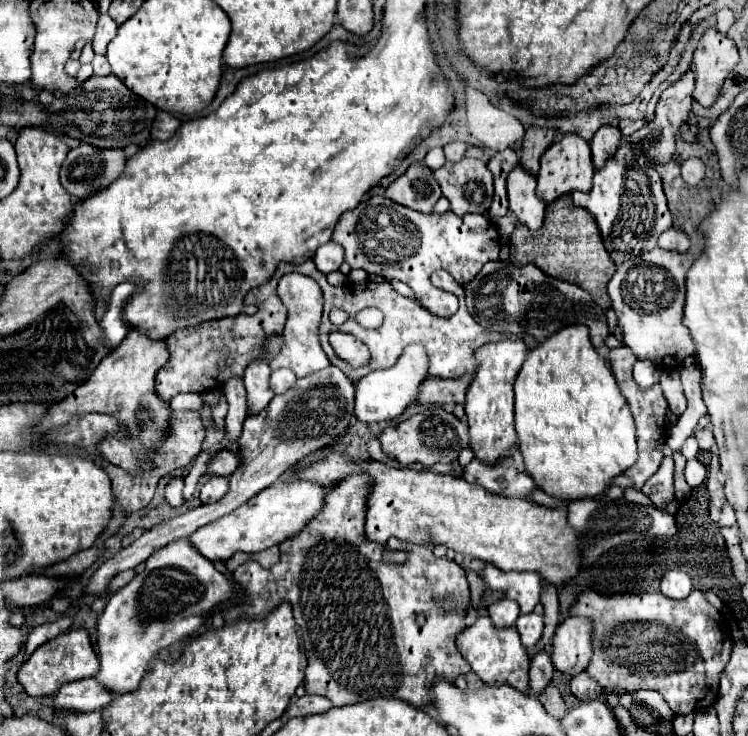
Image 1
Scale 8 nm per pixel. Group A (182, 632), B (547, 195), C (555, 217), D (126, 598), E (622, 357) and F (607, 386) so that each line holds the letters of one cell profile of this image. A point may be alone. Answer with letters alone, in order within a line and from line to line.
A D
B
C
E
F

